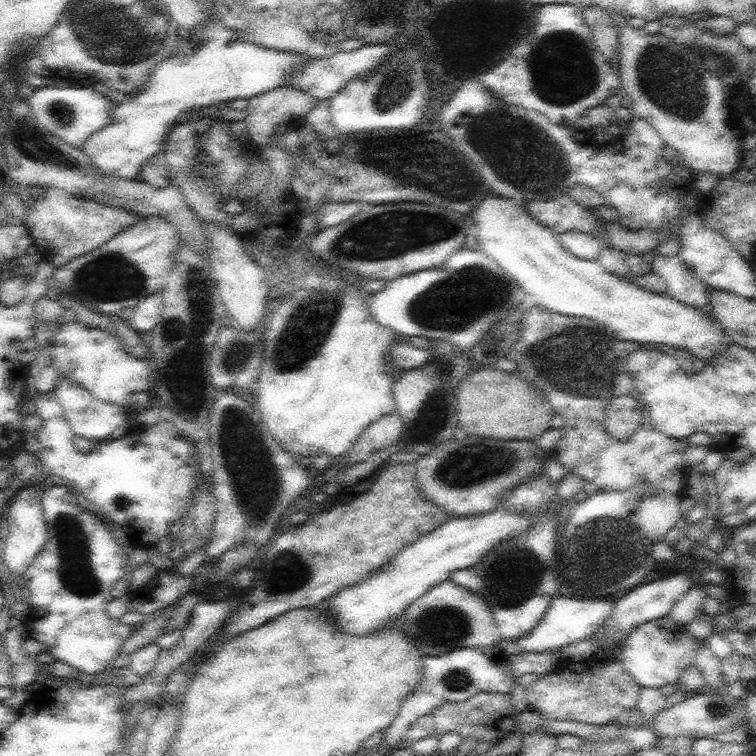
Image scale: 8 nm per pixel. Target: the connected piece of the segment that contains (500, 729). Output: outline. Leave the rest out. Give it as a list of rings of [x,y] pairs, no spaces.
[[[484,691],[475,694],[464,702],[451,702],[440,705],[434,712],[436,731],[441,737],[446,732],[458,732],[462,740],[476,738],[476,742],[488,742],[498,744],[502,740],[512,737],[517,733],[519,726],[519,713],[514,709],[511,693],[500,694],[492,691]]]

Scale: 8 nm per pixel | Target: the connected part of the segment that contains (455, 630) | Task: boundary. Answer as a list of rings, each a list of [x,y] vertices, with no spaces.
[[[451,579],[418,598],[402,614],[399,621],[402,630],[414,637],[422,658],[448,654],[456,648],[494,648],[502,641],[494,622],[494,614],[484,598],[456,586],[456,582]]]

